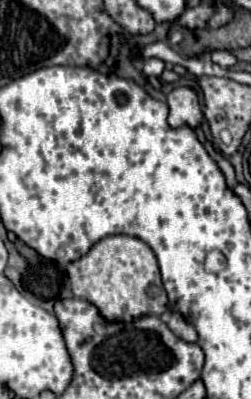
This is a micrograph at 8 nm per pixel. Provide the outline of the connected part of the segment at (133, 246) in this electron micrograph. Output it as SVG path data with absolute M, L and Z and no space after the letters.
M106 236L88 254L68 264L68 278L74 296L88 300L100 310L106 322L136 322L148 314L164 314L168 296L160 278L158 260L152 248L134 236Z

